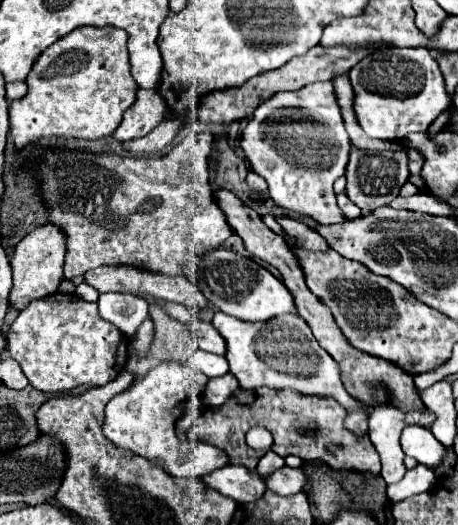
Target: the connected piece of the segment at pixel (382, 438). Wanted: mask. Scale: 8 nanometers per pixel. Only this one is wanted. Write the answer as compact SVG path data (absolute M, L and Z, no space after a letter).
M372 395L372 401L364 403L364 405L368 407L368 413L370 413L370 431L368 431L368 437L370 437L372 445L376 447L376 451L378 451L381 459L382 467L380 475L387 485L398 483L407 471L403 463L405 455L400 447L400 433L402 433L402 429L408 427L408 425L432 427L436 415L430 409L424 409L424 411L402 411L402 409L394 407L388 399L376 401L376 395Z

